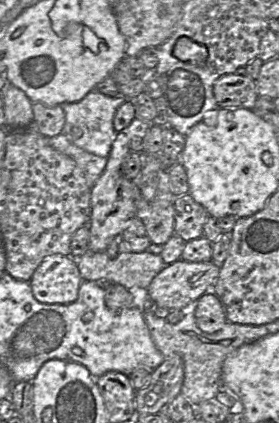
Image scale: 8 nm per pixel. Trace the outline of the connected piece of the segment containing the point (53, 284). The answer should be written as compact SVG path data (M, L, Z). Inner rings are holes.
M54 254L45 257L29 281L37 301L44 304L75 302L81 283L77 258Z

